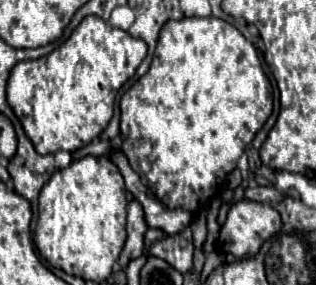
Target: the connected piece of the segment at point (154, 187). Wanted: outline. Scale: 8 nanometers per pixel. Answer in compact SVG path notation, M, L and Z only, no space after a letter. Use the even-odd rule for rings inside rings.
M182 18L168 20L158 38L158 46L150 64L150 70L124 92L120 100L120 134L122 152L128 156L130 166L138 172L144 186L166 206L198 212L216 196L218 186L236 168L244 148L252 142L254 134L272 114L270 80L262 70L256 48L226 20L208 18ZM138 138L152 142L152 154L144 160L136 160L132 144Z

